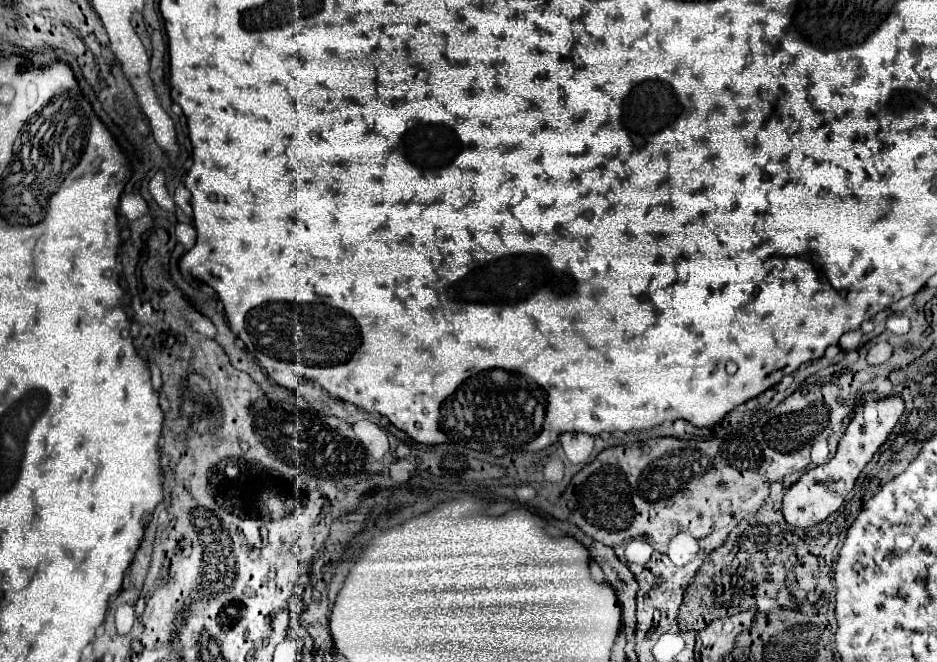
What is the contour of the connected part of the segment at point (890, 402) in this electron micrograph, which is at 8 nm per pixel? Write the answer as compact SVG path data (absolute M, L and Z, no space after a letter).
M900 394L866 400L862 406L858 406L852 422L848 424L842 440L838 444L836 456L830 462L808 470L806 474L800 476L800 480L796 484L792 484L788 488L788 492L784 496L784 506L782 506L782 514L786 518L786 522L790 526L810 528L810 526L816 526L822 520L826 520L830 514L834 514L842 506L844 496L852 490L862 468L872 460L872 456L878 452L878 448L886 442L886 438L890 436L892 428L896 426L898 418L902 414L904 414L904 400Z

